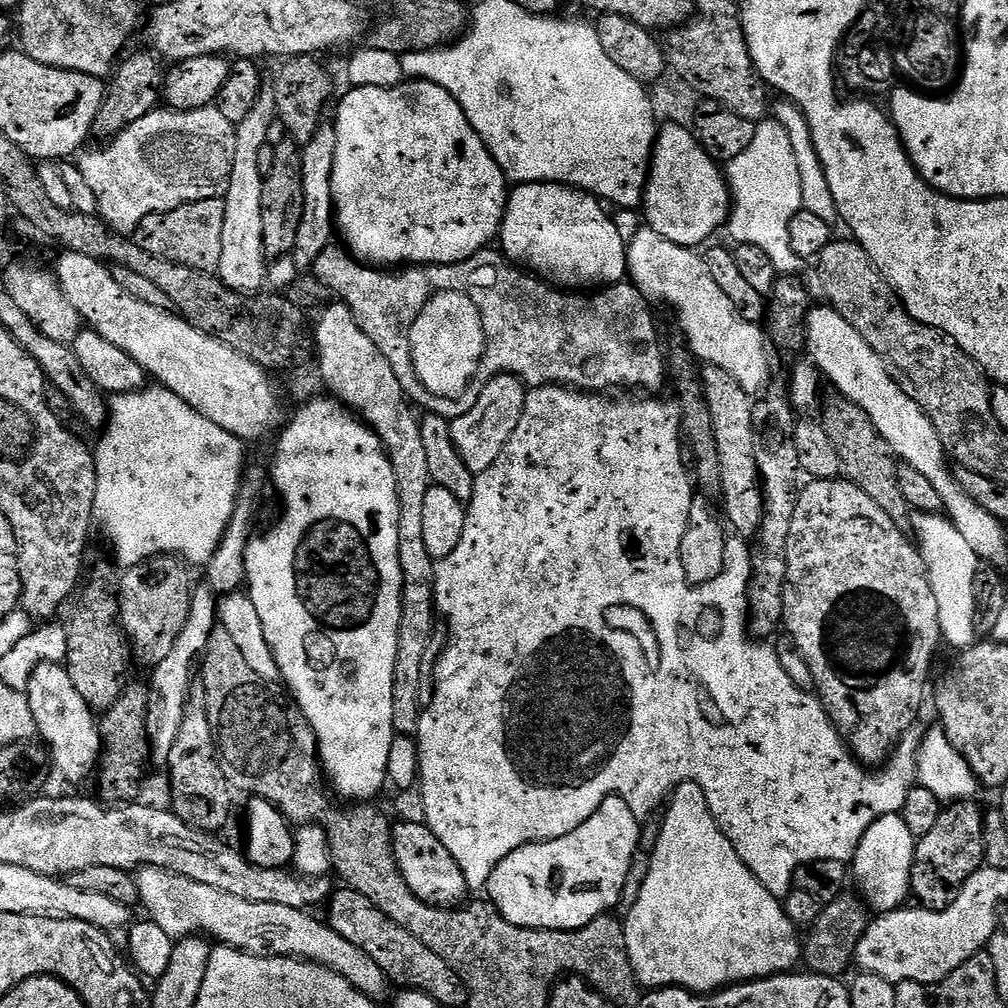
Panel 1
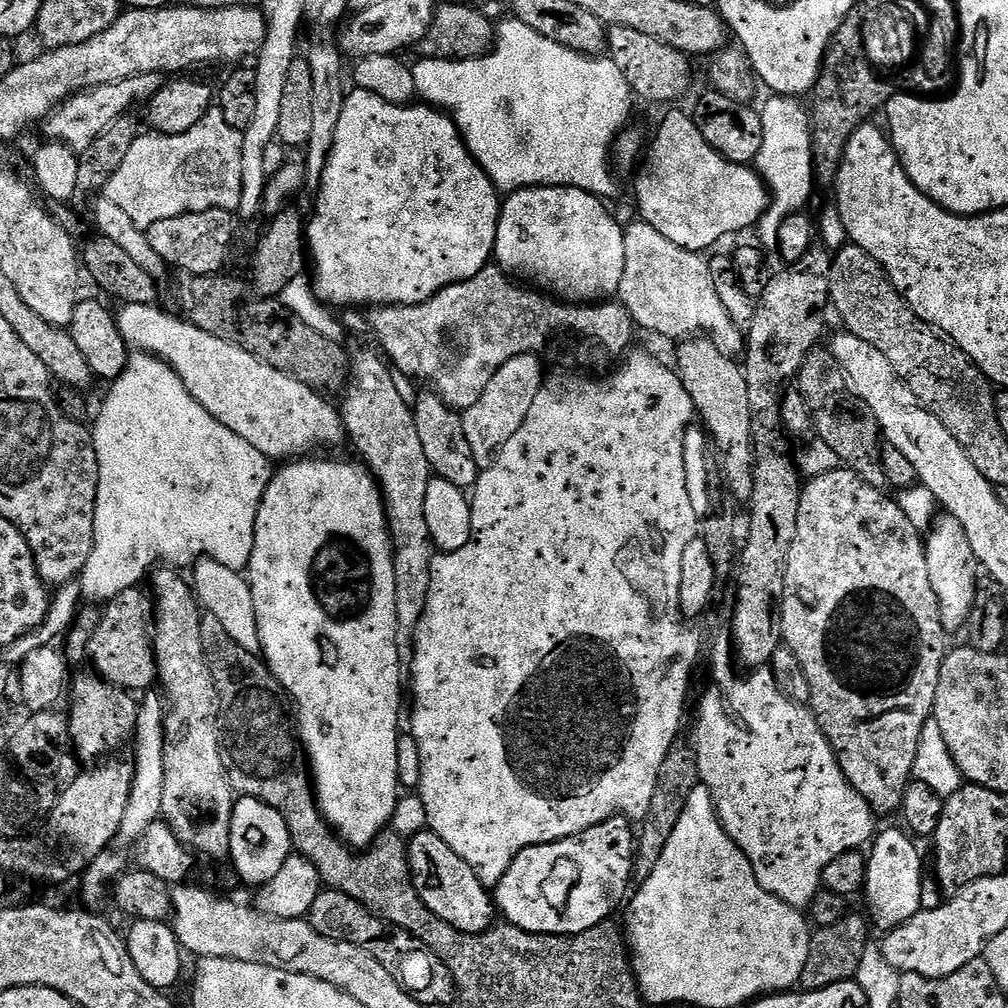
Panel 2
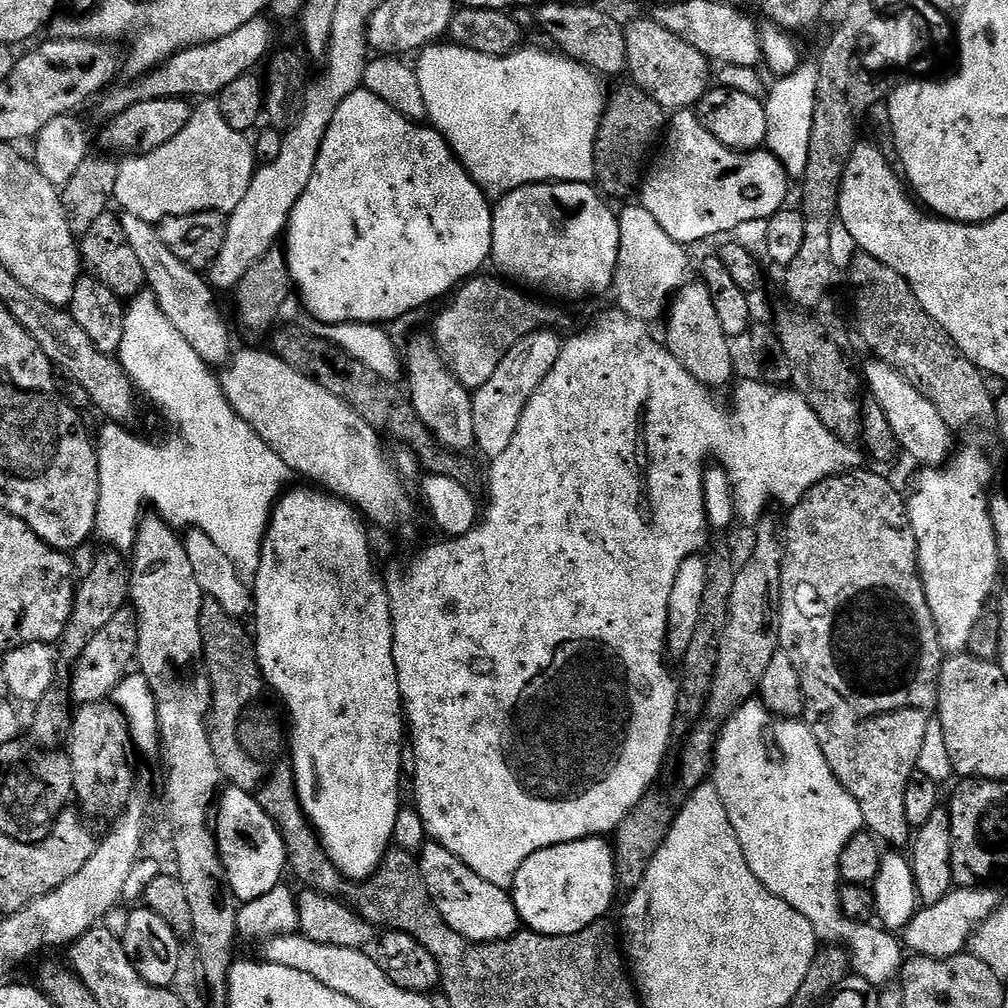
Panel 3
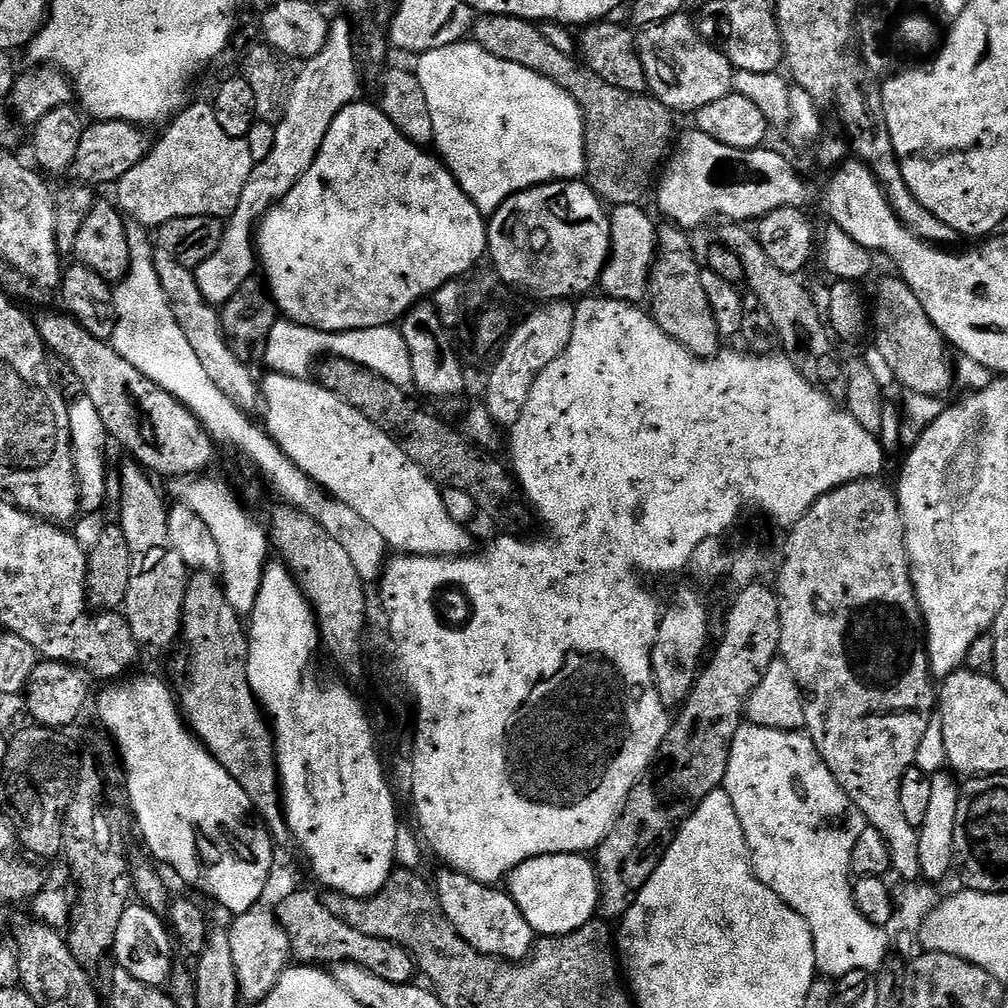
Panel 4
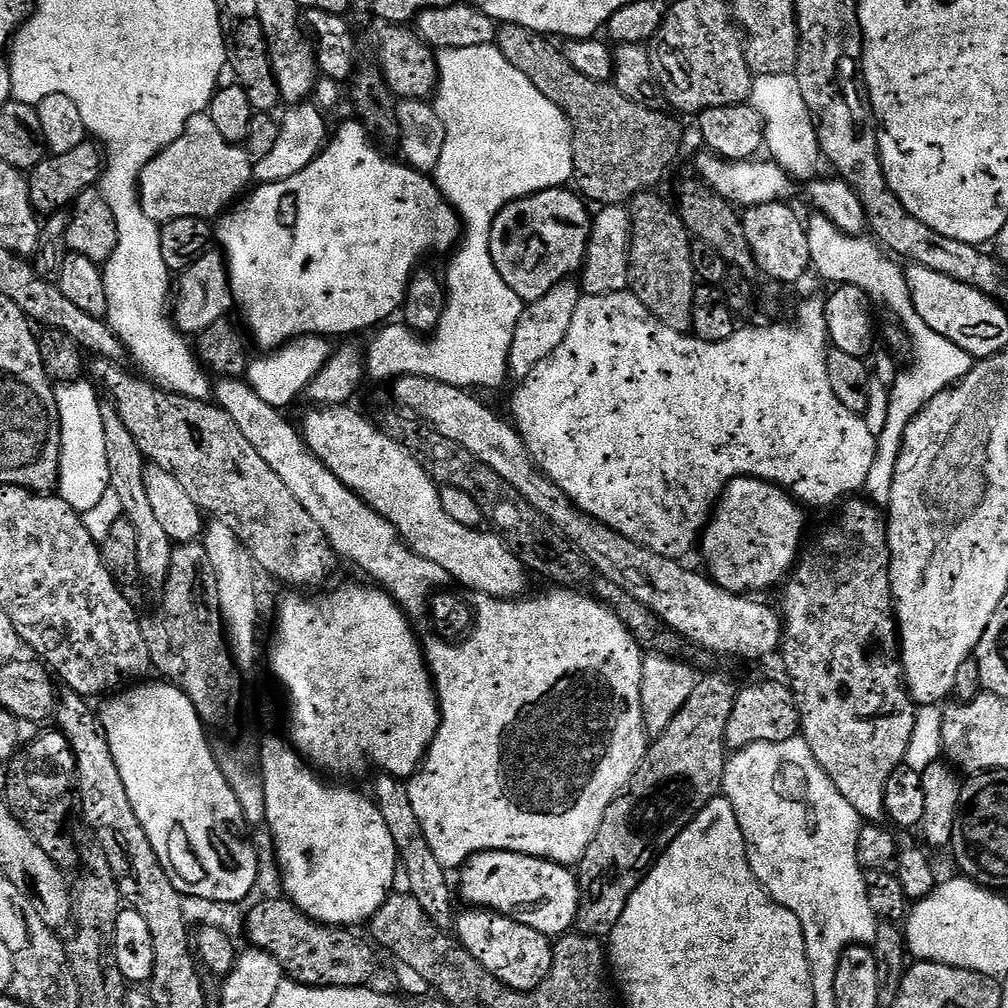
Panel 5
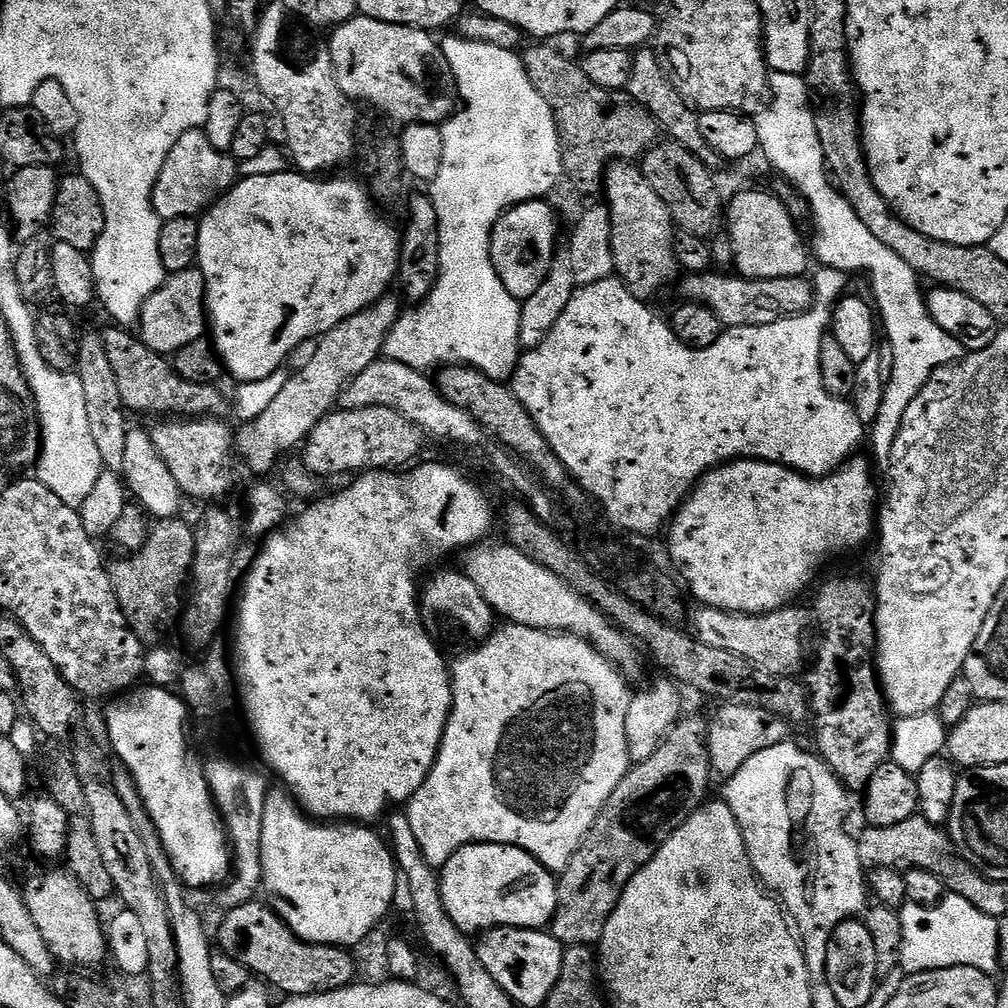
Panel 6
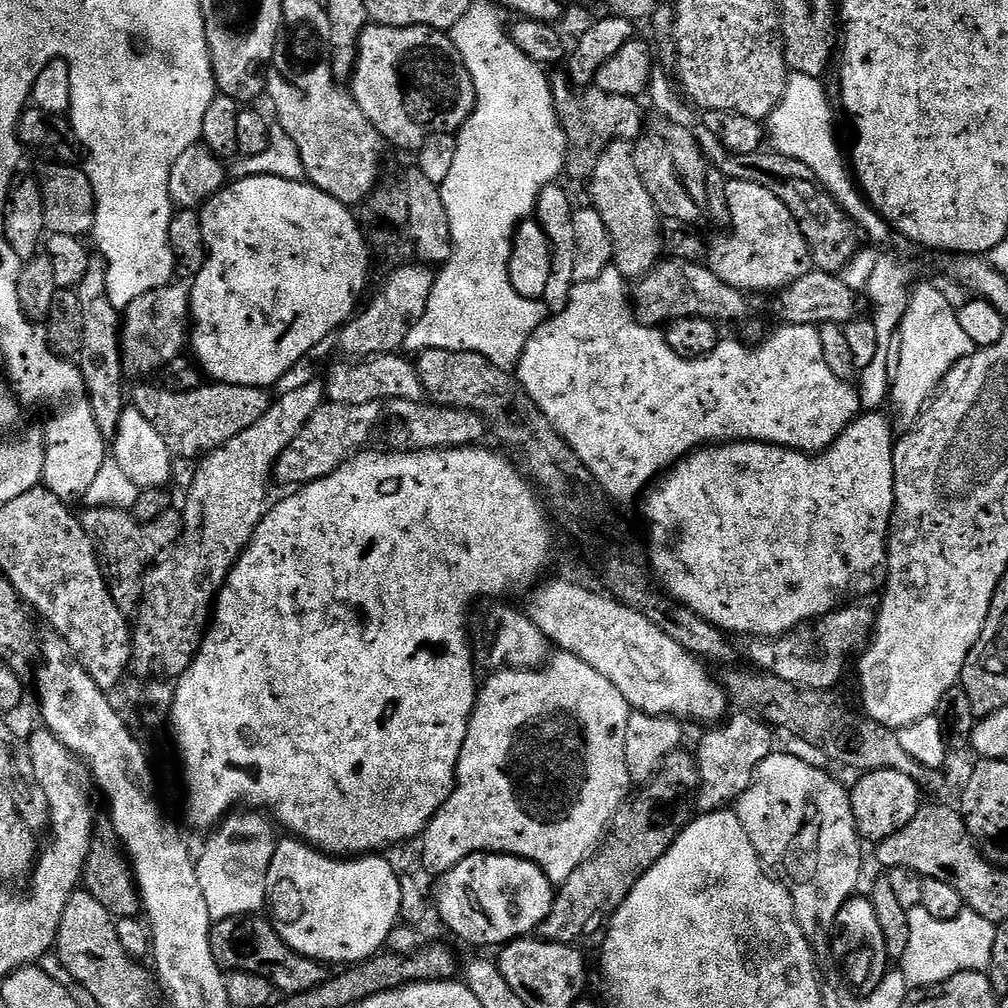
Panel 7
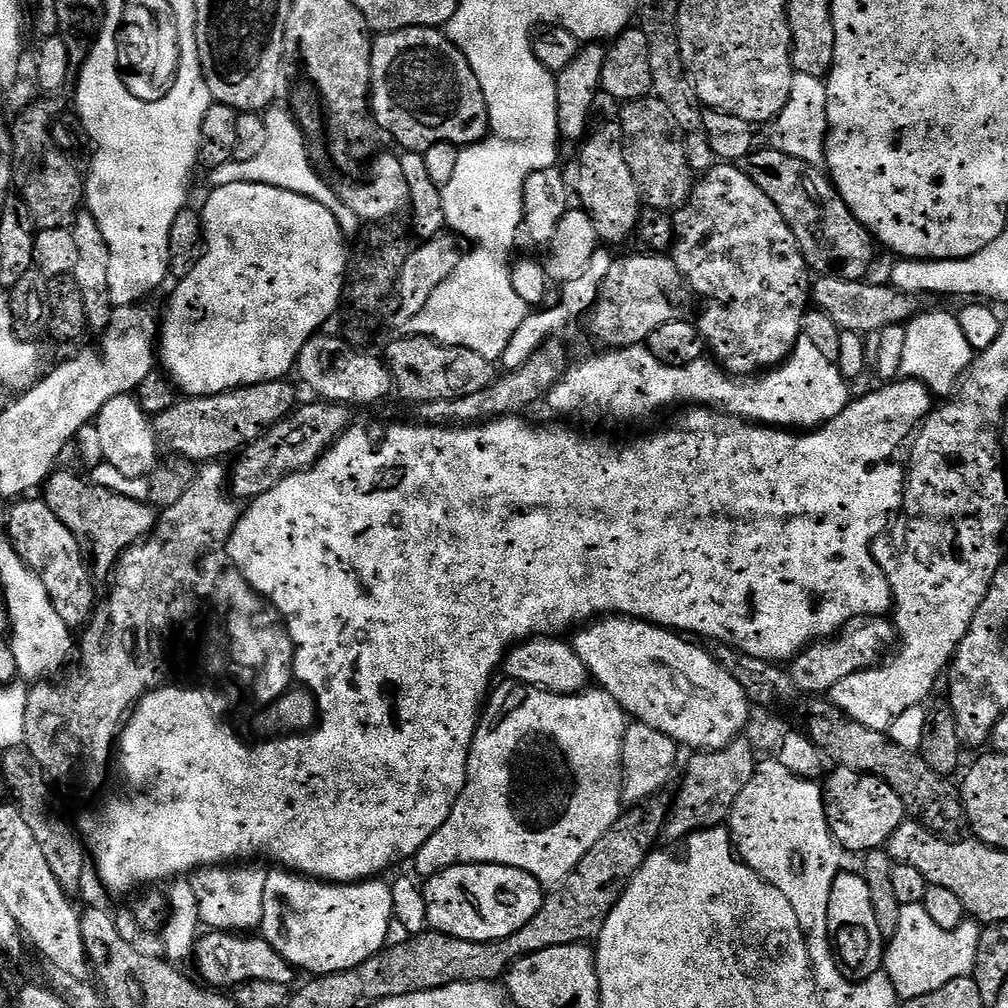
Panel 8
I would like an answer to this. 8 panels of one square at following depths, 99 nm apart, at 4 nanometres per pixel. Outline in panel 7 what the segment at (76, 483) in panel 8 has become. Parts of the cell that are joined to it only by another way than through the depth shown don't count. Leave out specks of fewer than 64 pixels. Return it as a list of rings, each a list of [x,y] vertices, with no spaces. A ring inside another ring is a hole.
[[[87,508],[79,513],[80,525],[85,534],[92,542],[92,550],[96,553],[96,558],[100,562],[100,573],[104,575],[104,581],[108,587],[110,598],[126,614],[135,613],[138,607],[138,587],[145,570],[153,562],[161,559],[175,545],[180,536],[182,527],[182,516],[179,511],[169,510],[162,513],[158,518],[154,518],[148,524],[142,524],[131,511],[122,508]]]

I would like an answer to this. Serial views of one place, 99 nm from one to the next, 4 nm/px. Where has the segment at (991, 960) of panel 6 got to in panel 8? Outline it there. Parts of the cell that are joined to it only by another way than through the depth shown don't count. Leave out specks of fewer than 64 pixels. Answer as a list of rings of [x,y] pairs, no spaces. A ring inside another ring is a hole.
[[[923,904],[903,905],[898,930],[887,941],[882,967],[894,982],[901,1001],[922,998],[922,994],[942,990],[942,986],[954,982],[954,978],[972,976],[981,931],[981,925],[976,922],[962,923],[952,932],[944,930],[930,918]]]

